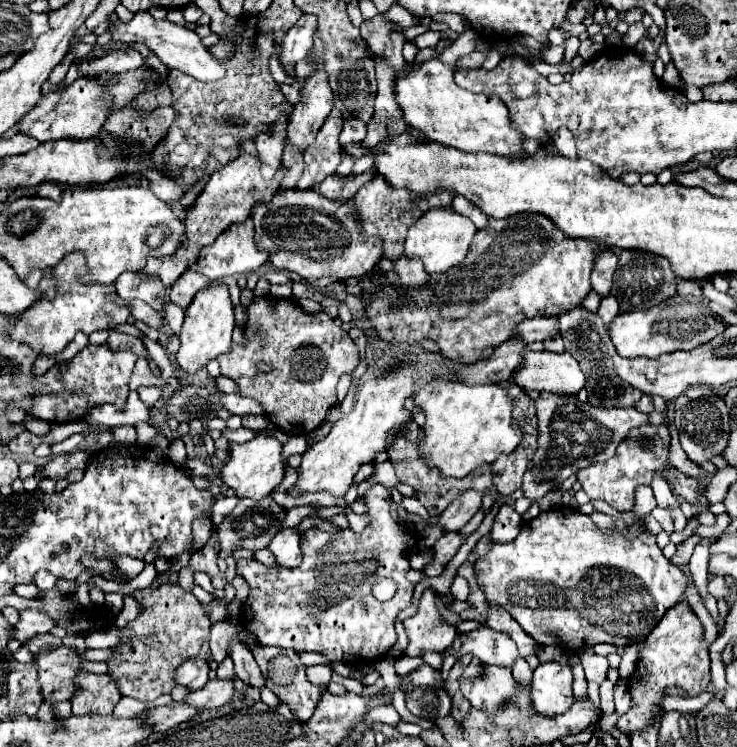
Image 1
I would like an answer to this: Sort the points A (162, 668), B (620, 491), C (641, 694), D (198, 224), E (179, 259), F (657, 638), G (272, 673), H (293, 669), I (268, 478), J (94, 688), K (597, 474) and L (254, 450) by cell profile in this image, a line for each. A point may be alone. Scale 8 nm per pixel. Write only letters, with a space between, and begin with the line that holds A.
A
B K
C F
D E
G H
I L
J

